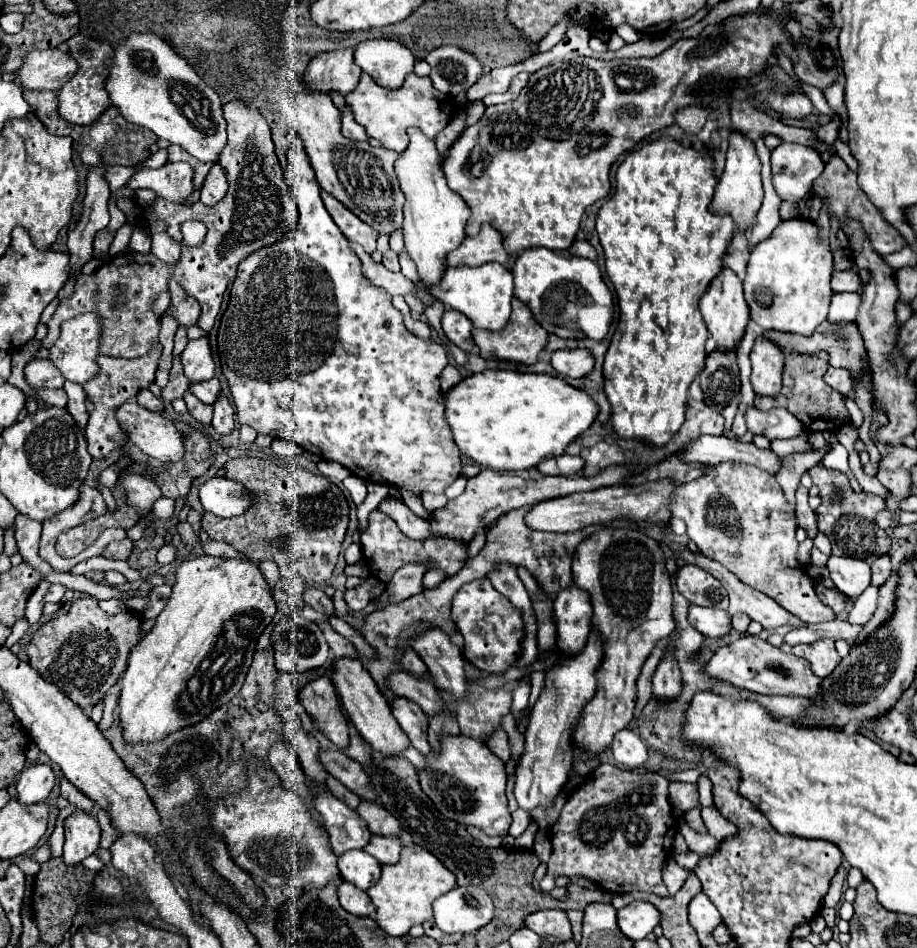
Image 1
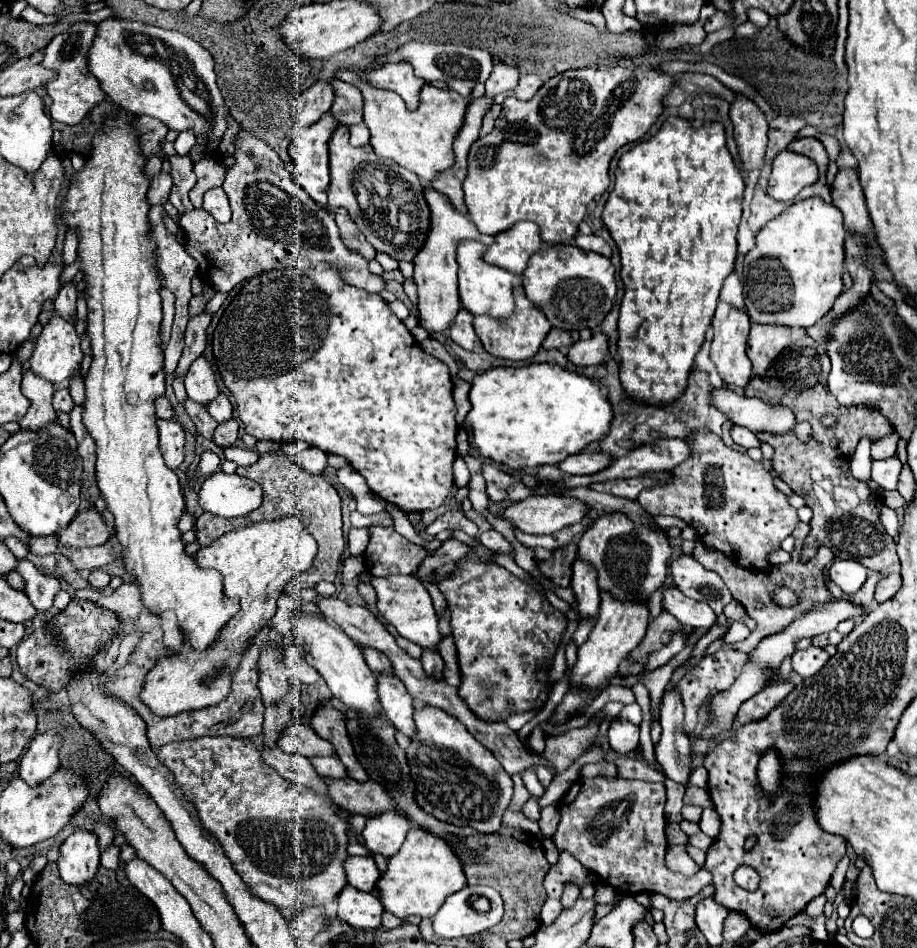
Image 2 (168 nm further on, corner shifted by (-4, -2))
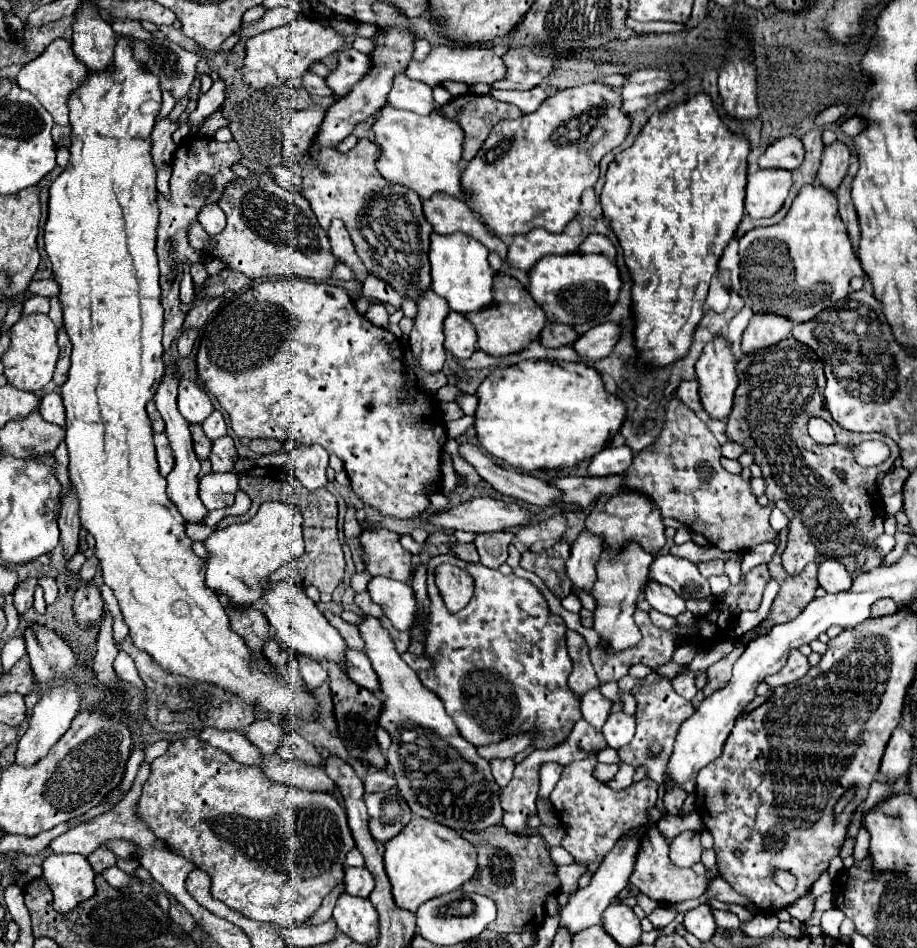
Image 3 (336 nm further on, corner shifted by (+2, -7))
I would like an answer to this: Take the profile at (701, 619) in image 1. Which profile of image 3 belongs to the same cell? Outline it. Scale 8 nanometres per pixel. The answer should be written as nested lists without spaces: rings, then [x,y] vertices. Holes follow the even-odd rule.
[[[654,580],[648,582],[648,588],[644,588],[646,600],[650,602],[650,606],[662,614],[668,614],[672,618],[680,616],[686,612],[686,602],[682,596],[678,596],[674,590],[670,590],[668,586],[662,586]]]

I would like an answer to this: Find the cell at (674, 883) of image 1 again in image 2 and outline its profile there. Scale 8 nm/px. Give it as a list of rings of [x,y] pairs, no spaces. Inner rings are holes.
[[[674,845],[674,847],[668,847],[668,853],[666,853],[666,863],[672,871],[676,873],[682,873],[682,875],[694,875],[700,867],[694,863],[694,859],[688,855],[686,851],[686,845]]]

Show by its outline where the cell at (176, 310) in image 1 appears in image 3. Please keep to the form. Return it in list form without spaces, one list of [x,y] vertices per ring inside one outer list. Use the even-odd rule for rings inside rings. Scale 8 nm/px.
[[[168,118],[158,120],[152,130],[152,160],[156,170],[164,166],[164,160],[172,160],[172,154],[176,150],[176,144],[172,142],[172,132],[178,128],[176,122],[170,122]]]

